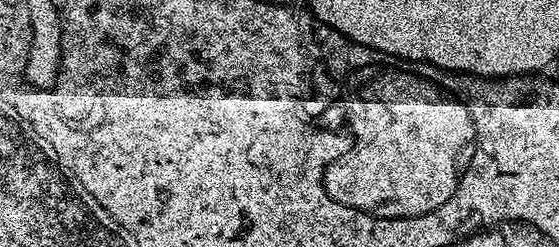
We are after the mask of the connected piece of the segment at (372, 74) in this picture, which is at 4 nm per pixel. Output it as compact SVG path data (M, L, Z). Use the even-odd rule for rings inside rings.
M363 69L363 73L359 73L359 77L355 77L355 81L351 81L351 117L355 117L355 125L359 125L359 133L363 133L363 145L359 145L359 153L355 153L355 157L347 157L347 161L339 161L339 165L335 165L335 169L331 169L331 173L327 173L327 188L331 190L332 197L339 197L339 201L347 201L347 205L359 205L359 211L362 213L366 209L371 209L371 213L379 213L383 217L389 219L401 219L402 217L420 217L426 213L431 213L437 207L441 207L448 199L455 194L457 187L461 183L461 179L468 172L467 168L471 165L471 160L477 157L477 134L475 124L469 115L466 105L454 96L448 95L442 88L431 89L431 85L423 85L423 81L415 81L415 77L403 77L403 73L383 73L383 69Z

